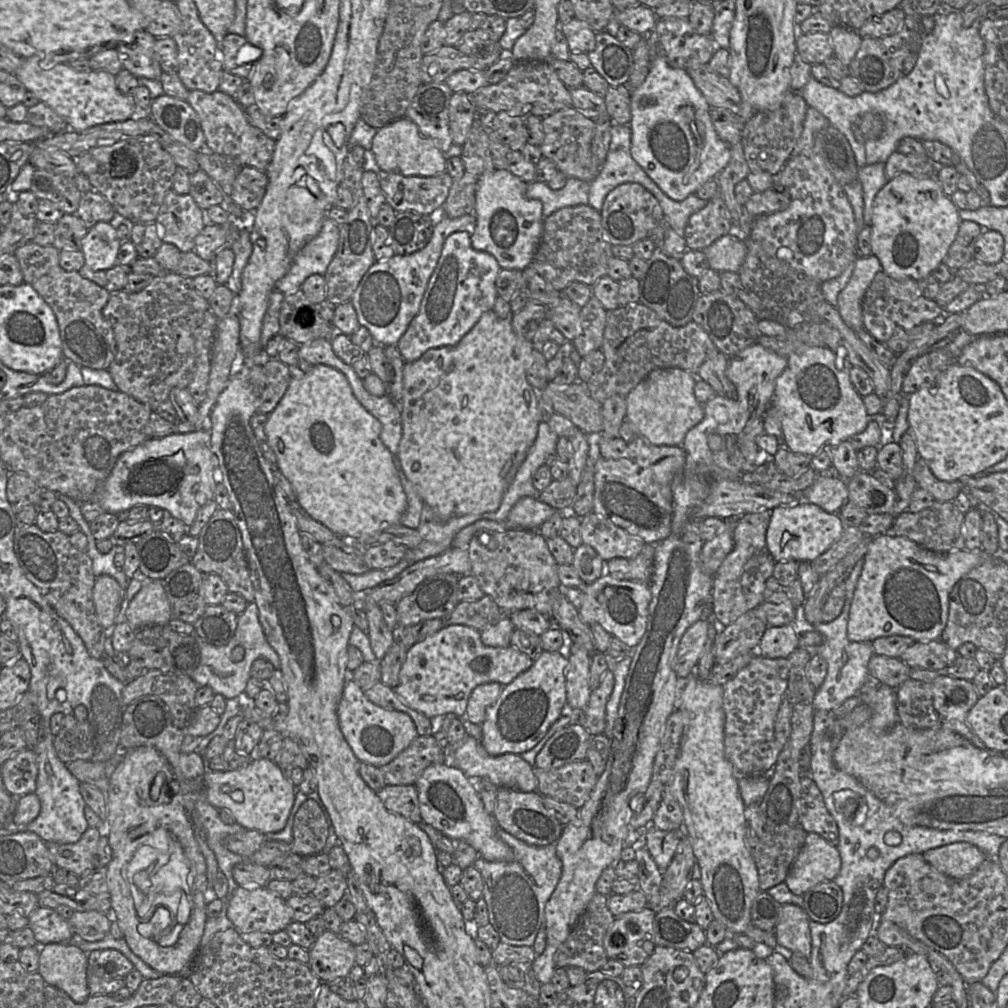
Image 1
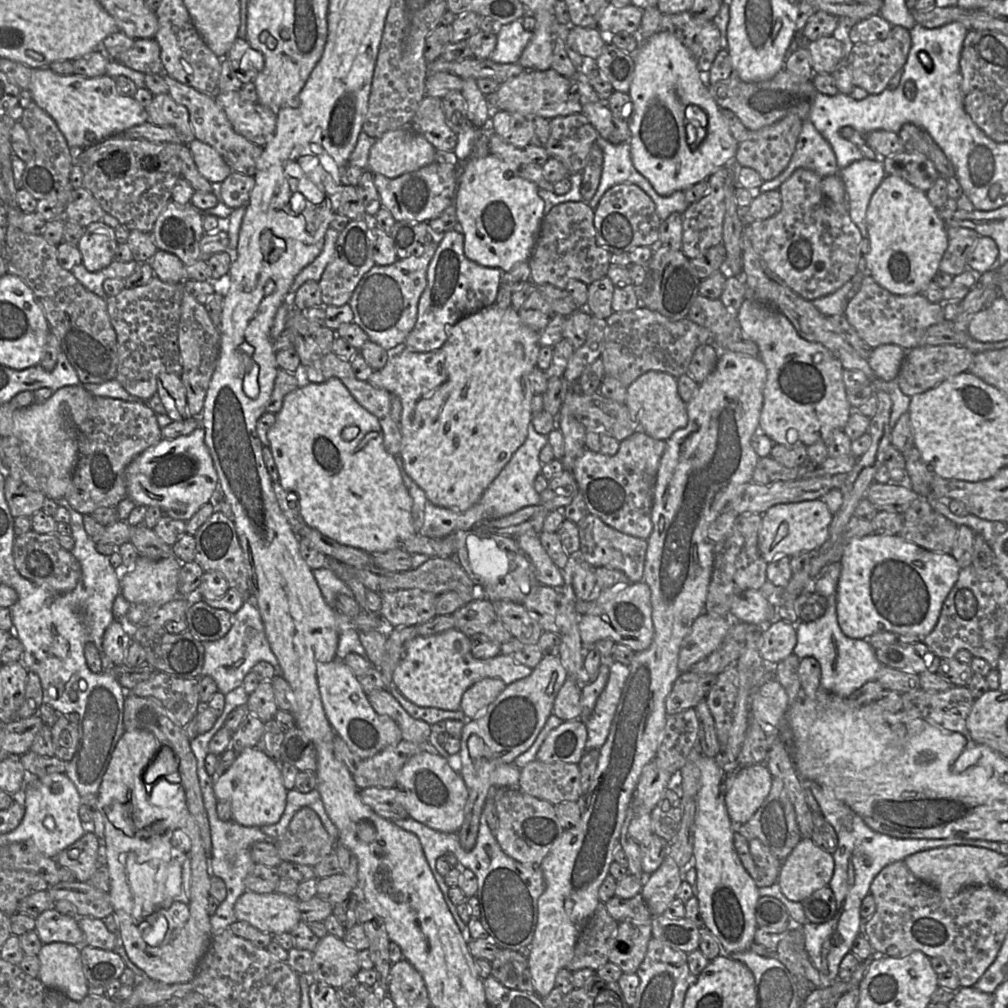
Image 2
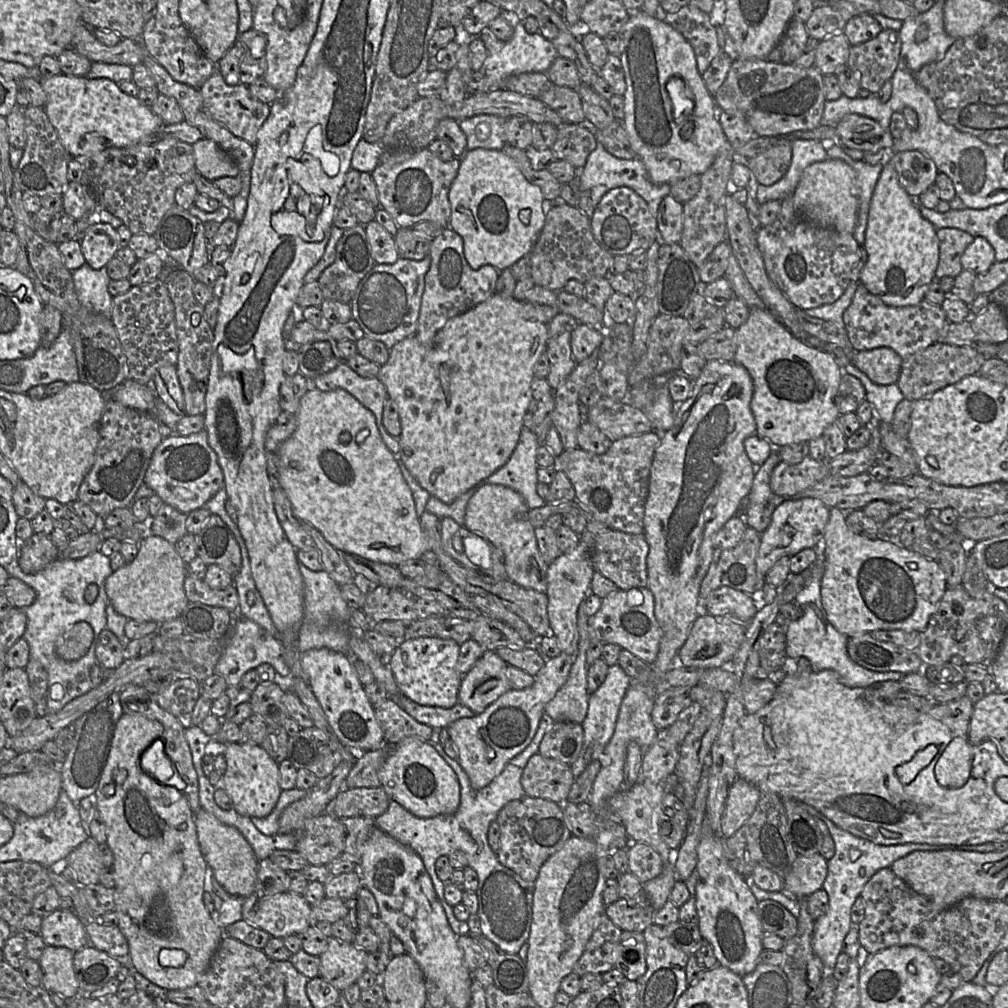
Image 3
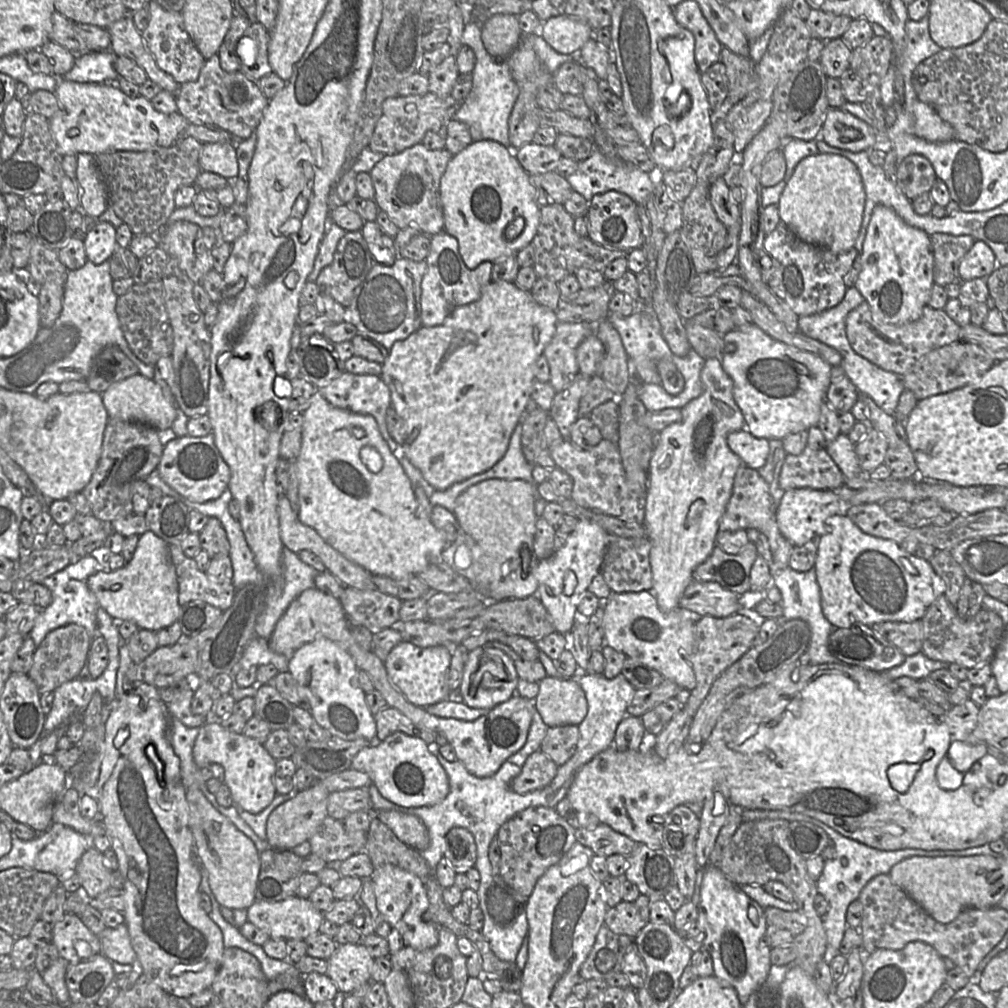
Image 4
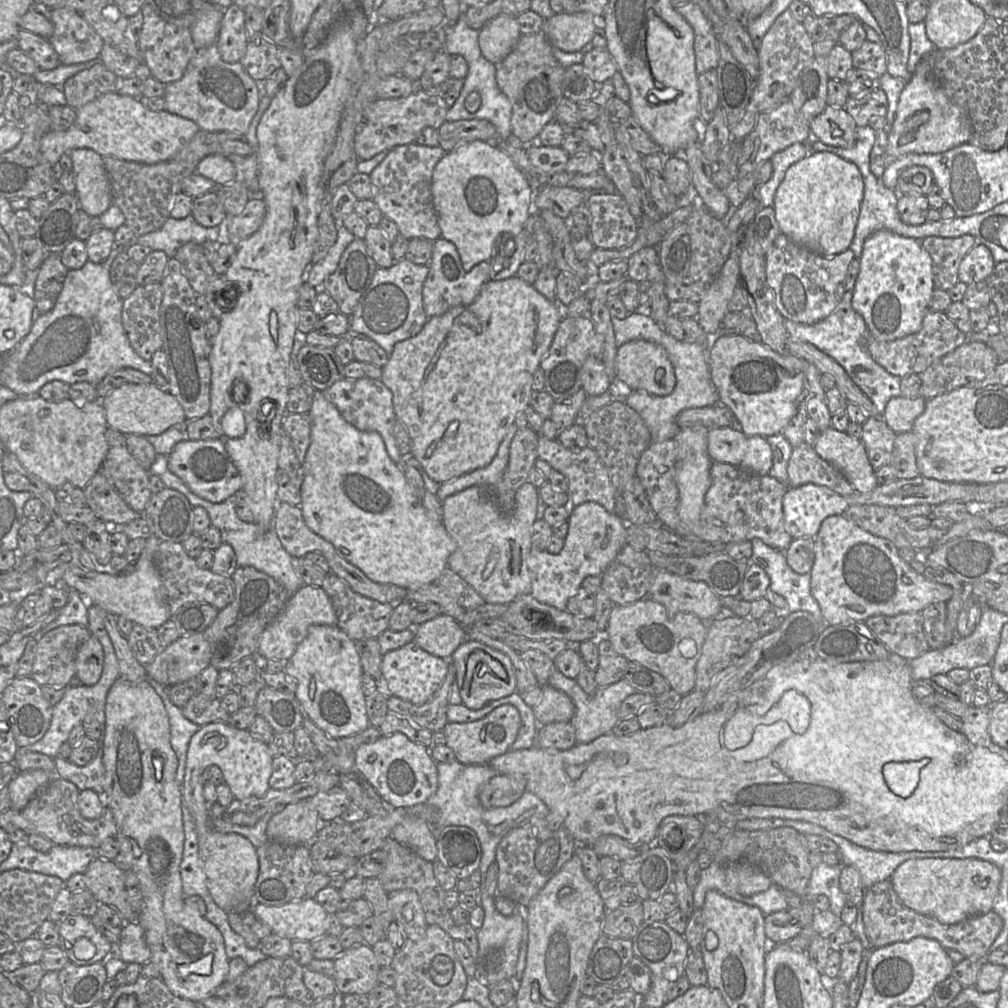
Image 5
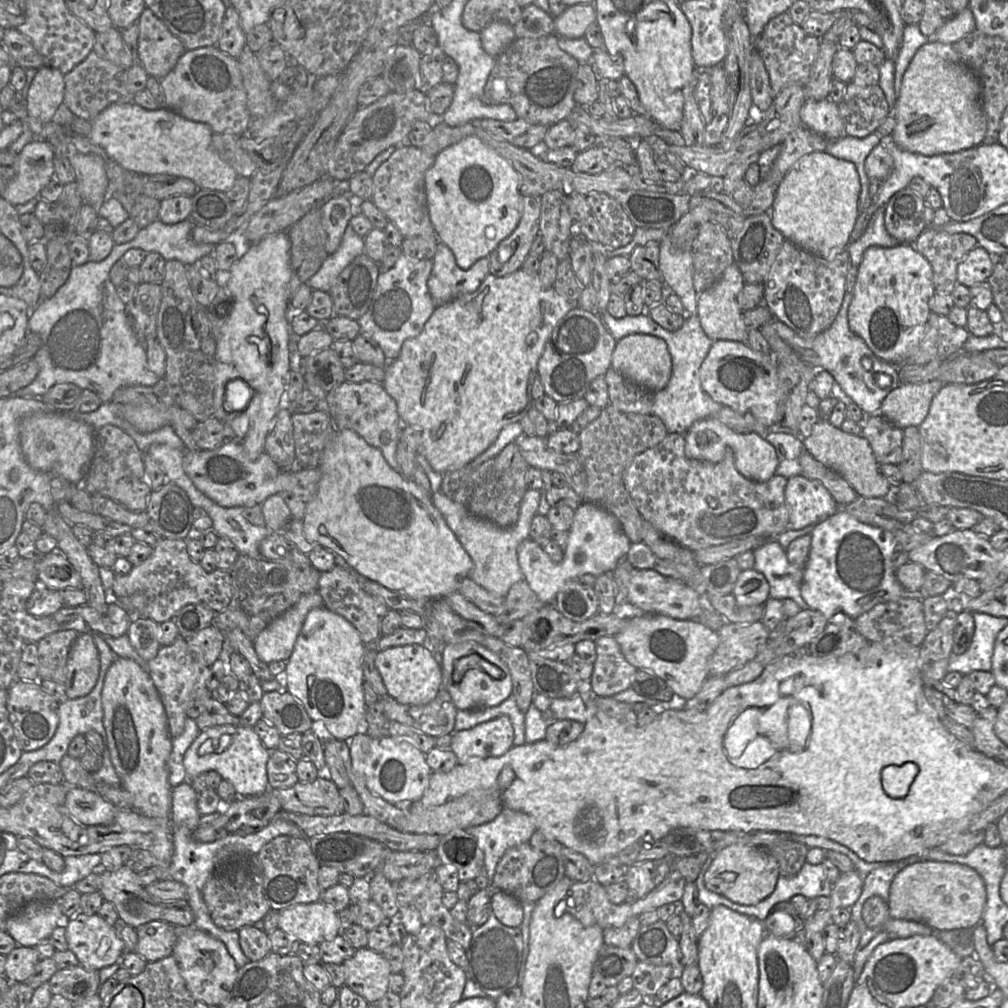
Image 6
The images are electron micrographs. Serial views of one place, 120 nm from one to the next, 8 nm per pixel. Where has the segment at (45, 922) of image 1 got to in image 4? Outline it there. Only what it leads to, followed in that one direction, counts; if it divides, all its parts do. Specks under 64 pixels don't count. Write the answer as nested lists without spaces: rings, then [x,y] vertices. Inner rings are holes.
[[[65,913],[60,921],[53,924],[52,944],[60,957],[71,964],[78,964],[101,953],[98,936],[73,913]]]

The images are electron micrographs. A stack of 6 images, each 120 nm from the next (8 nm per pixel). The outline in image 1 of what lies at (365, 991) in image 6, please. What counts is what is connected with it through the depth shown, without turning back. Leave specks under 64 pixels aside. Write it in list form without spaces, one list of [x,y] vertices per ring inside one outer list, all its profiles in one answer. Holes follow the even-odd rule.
[[[325,930],[308,950],[308,966],[322,982],[347,976],[355,963],[355,946],[339,934]]]

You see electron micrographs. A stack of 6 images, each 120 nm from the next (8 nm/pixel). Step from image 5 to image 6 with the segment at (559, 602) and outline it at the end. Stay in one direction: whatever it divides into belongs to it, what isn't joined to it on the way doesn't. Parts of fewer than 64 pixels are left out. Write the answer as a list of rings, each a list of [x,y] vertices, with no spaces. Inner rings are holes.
[[[582,503],[574,512],[561,562],[553,562],[542,547],[531,539],[519,545],[517,557],[524,579],[532,591],[543,603],[554,605],[557,592],[565,582],[577,579],[584,573],[594,576],[610,573],[625,558],[631,544],[616,517],[595,504]]]

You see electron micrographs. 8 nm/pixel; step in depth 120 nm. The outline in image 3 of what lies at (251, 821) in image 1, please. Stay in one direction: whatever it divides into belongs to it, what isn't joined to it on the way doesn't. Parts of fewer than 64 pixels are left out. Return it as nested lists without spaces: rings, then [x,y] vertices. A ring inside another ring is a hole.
[[[247,742],[227,744],[223,755],[227,765],[224,774],[221,776],[221,784],[217,787],[222,787],[226,791],[233,802],[233,808],[238,814],[256,818],[268,816],[274,809],[282,792],[279,786],[278,763],[260,745]]]

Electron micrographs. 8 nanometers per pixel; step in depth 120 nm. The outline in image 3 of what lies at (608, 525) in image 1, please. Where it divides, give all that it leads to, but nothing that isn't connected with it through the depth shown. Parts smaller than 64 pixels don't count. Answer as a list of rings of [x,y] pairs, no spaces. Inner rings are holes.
[[[598,521],[587,522],[585,530],[579,535],[588,548],[595,570],[616,584],[619,589],[643,588],[648,585],[646,559],[649,546],[642,535],[625,533],[609,528]]]

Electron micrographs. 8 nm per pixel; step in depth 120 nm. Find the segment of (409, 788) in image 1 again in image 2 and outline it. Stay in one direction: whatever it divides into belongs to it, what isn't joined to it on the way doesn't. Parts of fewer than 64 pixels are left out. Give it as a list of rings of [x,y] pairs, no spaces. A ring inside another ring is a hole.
[[[368,787],[360,790],[362,801],[379,816],[389,820],[409,817],[403,806],[403,793],[397,787]]]

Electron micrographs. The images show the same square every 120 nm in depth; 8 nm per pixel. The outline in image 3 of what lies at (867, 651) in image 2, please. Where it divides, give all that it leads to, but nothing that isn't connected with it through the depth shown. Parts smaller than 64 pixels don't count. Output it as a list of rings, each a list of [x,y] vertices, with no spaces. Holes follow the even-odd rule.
[[[819,551],[818,560],[810,567],[810,575],[808,583],[797,594],[794,601],[801,605],[804,614],[801,618],[790,621],[786,627],[786,656],[791,662],[797,661],[799,658],[808,658],[815,671],[833,670],[842,682],[849,687],[868,688],[876,682],[896,680],[900,681],[905,675],[900,672],[875,672],[868,670],[855,663],[847,652],[848,638],[840,633],[827,619],[822,599],[821,599],[821,580],[824,574],[824,562]]]

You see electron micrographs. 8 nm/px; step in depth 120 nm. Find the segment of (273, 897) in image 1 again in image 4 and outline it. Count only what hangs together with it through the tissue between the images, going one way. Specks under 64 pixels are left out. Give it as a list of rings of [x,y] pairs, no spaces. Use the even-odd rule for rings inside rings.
[[[291,896],[278,902],[255,900],[247,909],[247,919],[265,931],[270,939],[304,940],[319,931],[324,916],[323,912],[318,910],[309,899]]]

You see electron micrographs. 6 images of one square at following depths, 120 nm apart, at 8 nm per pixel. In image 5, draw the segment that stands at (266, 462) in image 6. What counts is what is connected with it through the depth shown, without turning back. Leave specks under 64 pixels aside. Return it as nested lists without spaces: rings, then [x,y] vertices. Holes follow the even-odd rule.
[[[221,439],[190,440],[177,443],[168,455],[169,470],[197,496],[220,503],[242,489],[242,479]]]

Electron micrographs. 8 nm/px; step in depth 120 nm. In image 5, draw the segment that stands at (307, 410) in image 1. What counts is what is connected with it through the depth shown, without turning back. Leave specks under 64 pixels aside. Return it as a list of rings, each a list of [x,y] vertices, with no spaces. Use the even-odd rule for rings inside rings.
[[[315,390],[312,406],[308,413],[311,417],[311,442],[305,461],[302,464],[303,483],[301,485],[300,504],[300,509],[307,526],[313,532],[332,543],[341,557],[358,567],[373,582],[393,584],[405,589],[434,583],[447,567],[447,560],[456,550],[457,543],[447,533],[442,521],[434,520],[427,515],[421,499],[415,494],[407,481],[401,465],[395,463],[390,458],[381,435],[376,431],[360,431],[348,423],[335,406],[325,398],[322,391]]]

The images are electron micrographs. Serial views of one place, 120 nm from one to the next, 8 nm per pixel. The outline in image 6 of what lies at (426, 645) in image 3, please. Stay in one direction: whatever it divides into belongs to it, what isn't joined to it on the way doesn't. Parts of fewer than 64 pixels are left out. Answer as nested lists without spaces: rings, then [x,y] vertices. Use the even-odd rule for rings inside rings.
[[[406,645],[380,651],[375,658],[387,694],[400,704],[426,705],[442,688],[441,665],[433,653],[423,645]]]

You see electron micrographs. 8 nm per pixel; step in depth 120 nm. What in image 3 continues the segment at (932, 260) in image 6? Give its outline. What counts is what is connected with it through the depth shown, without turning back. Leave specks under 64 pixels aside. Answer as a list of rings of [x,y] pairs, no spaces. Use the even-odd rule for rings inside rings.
[[[956,228],[938,229],[937,237],[939,239],[939,262],[935,278],[958,276],[963,271],[961,257],[975,237]]]

